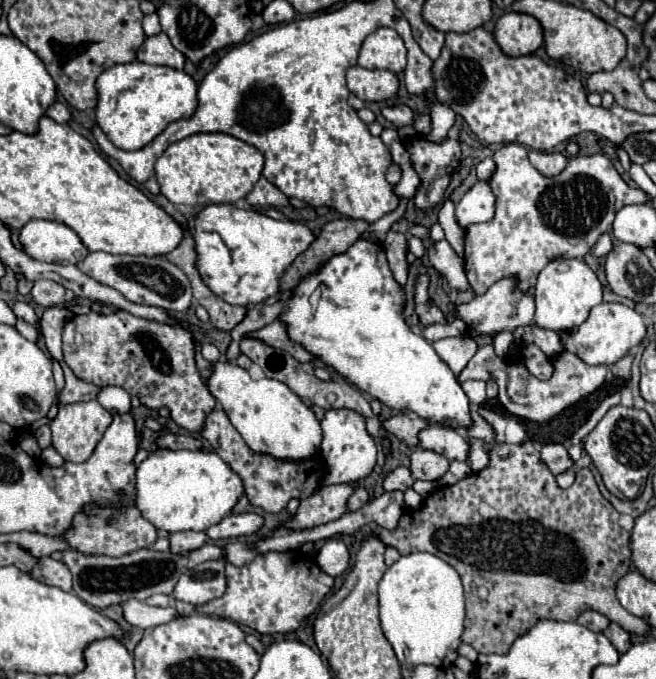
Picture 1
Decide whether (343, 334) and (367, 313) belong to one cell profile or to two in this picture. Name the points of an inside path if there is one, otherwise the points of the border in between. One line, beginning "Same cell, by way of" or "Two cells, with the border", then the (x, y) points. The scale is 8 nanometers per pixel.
Same cell, by way of (358, 323)

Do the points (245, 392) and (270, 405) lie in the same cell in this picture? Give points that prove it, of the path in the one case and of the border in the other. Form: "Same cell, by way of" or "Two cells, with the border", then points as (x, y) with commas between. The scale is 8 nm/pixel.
Same cell, by way of (257, 396)

